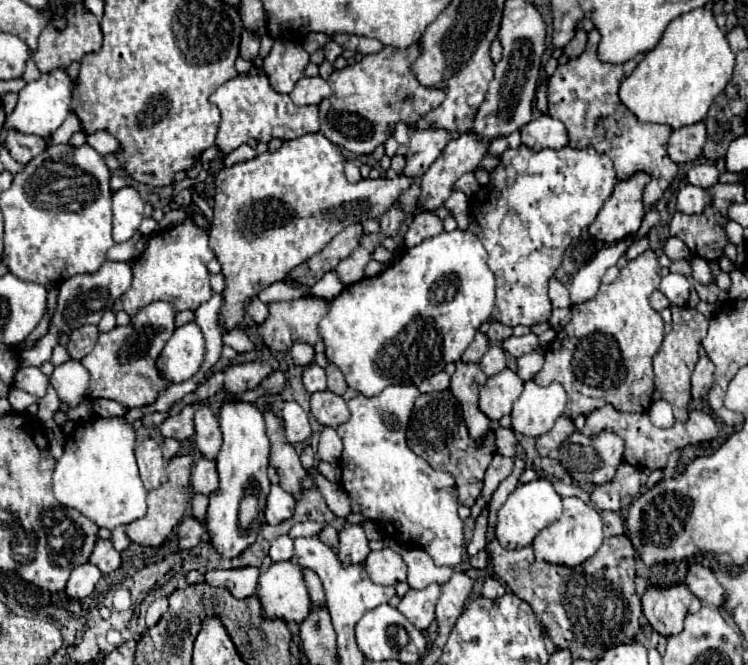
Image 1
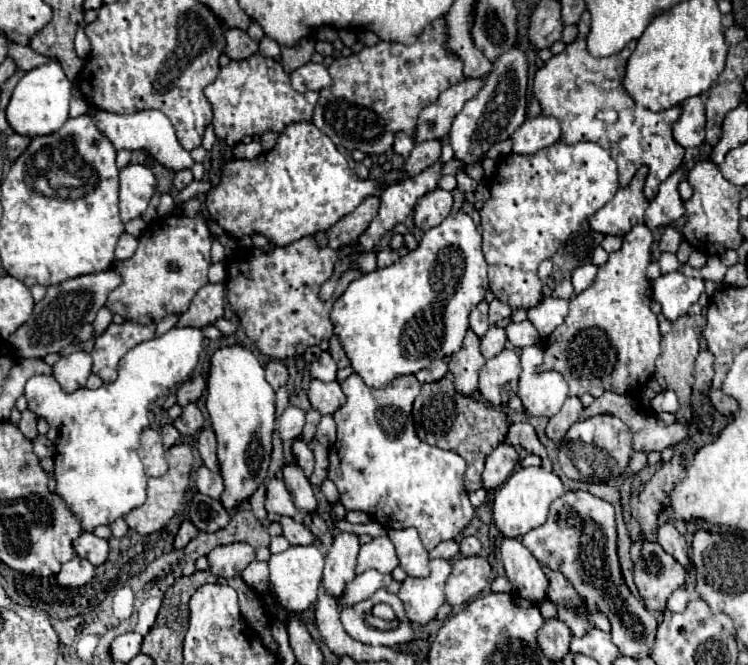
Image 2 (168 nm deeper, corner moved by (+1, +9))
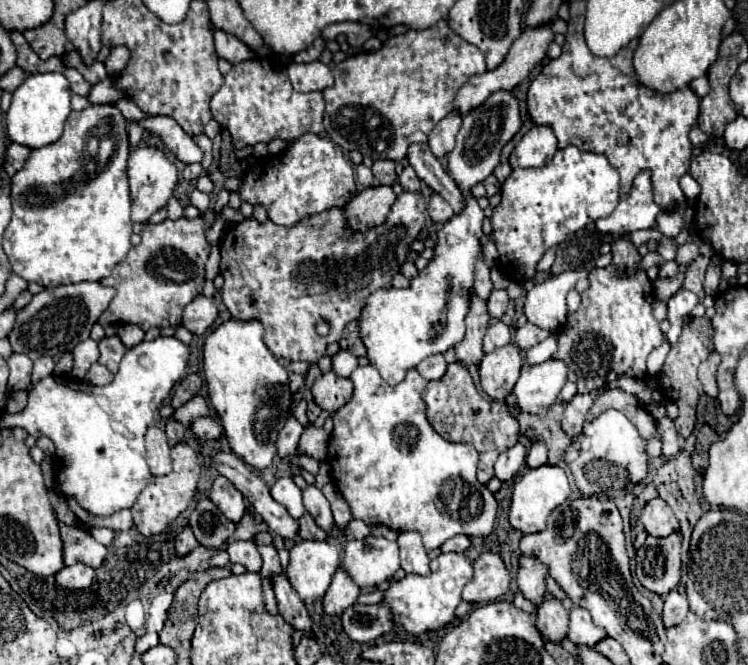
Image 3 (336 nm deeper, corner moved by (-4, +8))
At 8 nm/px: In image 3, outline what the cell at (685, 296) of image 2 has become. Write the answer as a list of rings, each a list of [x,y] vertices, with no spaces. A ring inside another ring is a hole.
[[[678,289],[670,299],[668,299],[668,321],[670,321],[670,331],[666,333],[670,343],[676,343],[682,331],[684,319],[692,313],[694,305],[698,303],[698,295],[694,295],[688,289]]]

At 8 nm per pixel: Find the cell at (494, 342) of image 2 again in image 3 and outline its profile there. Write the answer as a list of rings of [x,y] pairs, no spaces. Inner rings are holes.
[[[492,321],[486,331],[486,337],[484,337],[484,351],[490,353],[502,345],[508,345],[510,341],[512,341],[510,329],[502,321]]]

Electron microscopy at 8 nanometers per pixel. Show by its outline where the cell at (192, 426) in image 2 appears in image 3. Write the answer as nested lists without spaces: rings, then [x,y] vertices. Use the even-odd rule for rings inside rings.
[[[196,417],[190,429],[200,439],[218,439],[222,435],[222,425],[212,417]]]

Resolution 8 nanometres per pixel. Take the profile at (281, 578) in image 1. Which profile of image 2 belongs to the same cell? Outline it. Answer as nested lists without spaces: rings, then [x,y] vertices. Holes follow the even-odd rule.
[[[319,544],[311,546],[289,546],[285,552],[273,554],[269,560],[269,580],[279,604],[289,612],[305,612],[317,600],[317,590],[321,586],[325,564],[325,550]]]

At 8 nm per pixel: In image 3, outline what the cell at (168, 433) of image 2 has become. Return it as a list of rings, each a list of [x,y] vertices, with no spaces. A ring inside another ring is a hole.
[[[170,419],[170,421],[166,423],[166,435],[168,435],[170,447],[174,447],[176,443],[180,443],[182,437],[184,437],[184,433],[186,433],[186,427],[184,427],[182,423],[178,423],[176,419]]]

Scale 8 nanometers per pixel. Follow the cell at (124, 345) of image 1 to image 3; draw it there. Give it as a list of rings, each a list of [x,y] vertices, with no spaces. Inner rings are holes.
[[[118,335],[104,337],[100,341],[100,359],[98,359],[98,363],[102,363],[108,371],[116,373],[118,365],[120,365],[120,359],[124,357],[126,351],[128,351],[128,347],[120,341]]]

